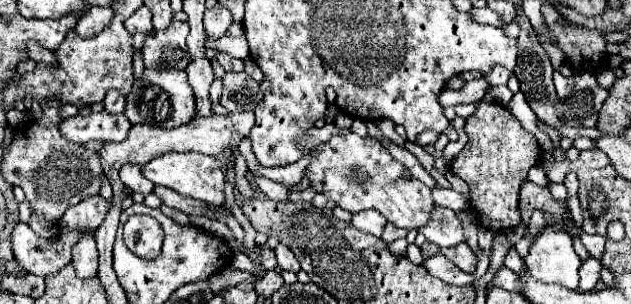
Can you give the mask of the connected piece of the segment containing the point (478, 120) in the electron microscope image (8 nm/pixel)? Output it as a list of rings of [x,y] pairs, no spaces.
[[[482,101],[476,113],[466,119],[464,131],[468,143],[452,161],[452,173],[468,183],[470,203],[478,211],[482,225],[492,231],[508,231],[520,223],[520,185],[526,181],[530,167],[540,161],[538,141],[532,133],[522,129],[506,107],[488,101]]]

